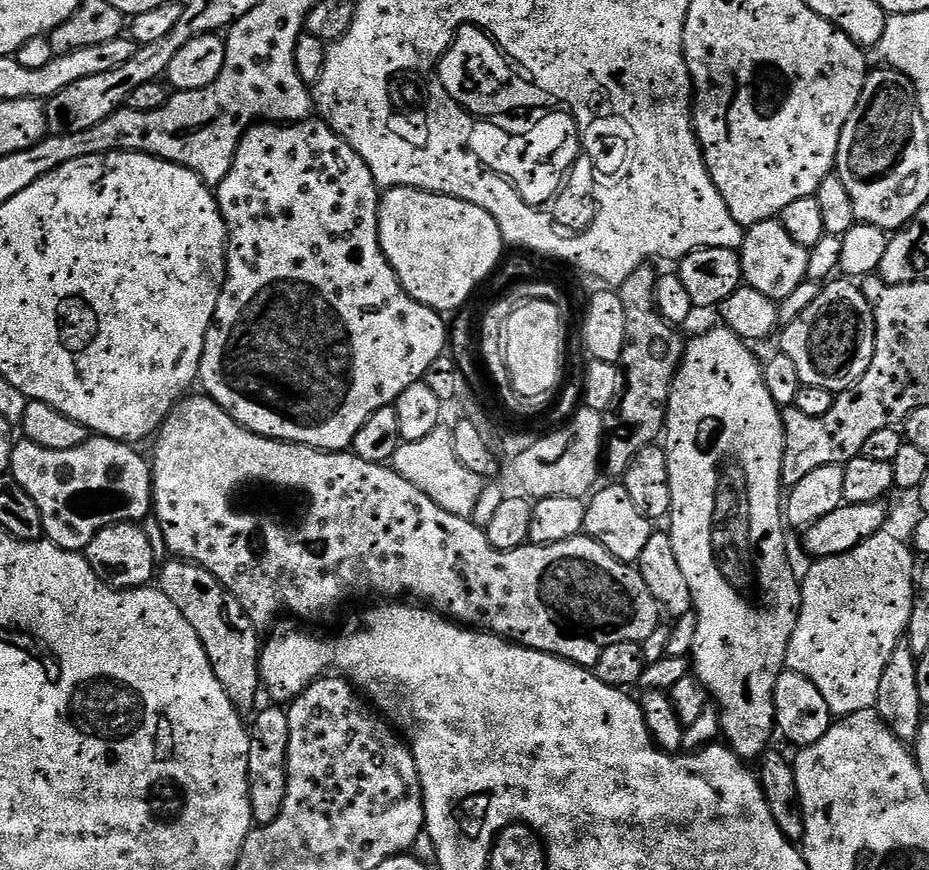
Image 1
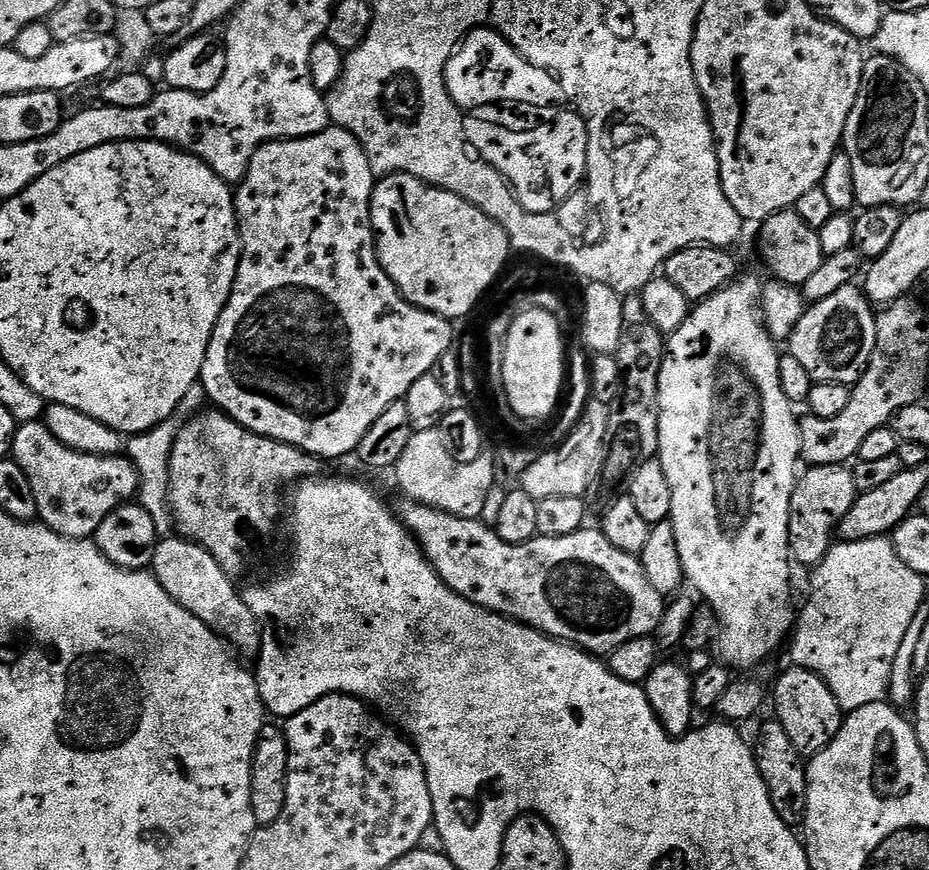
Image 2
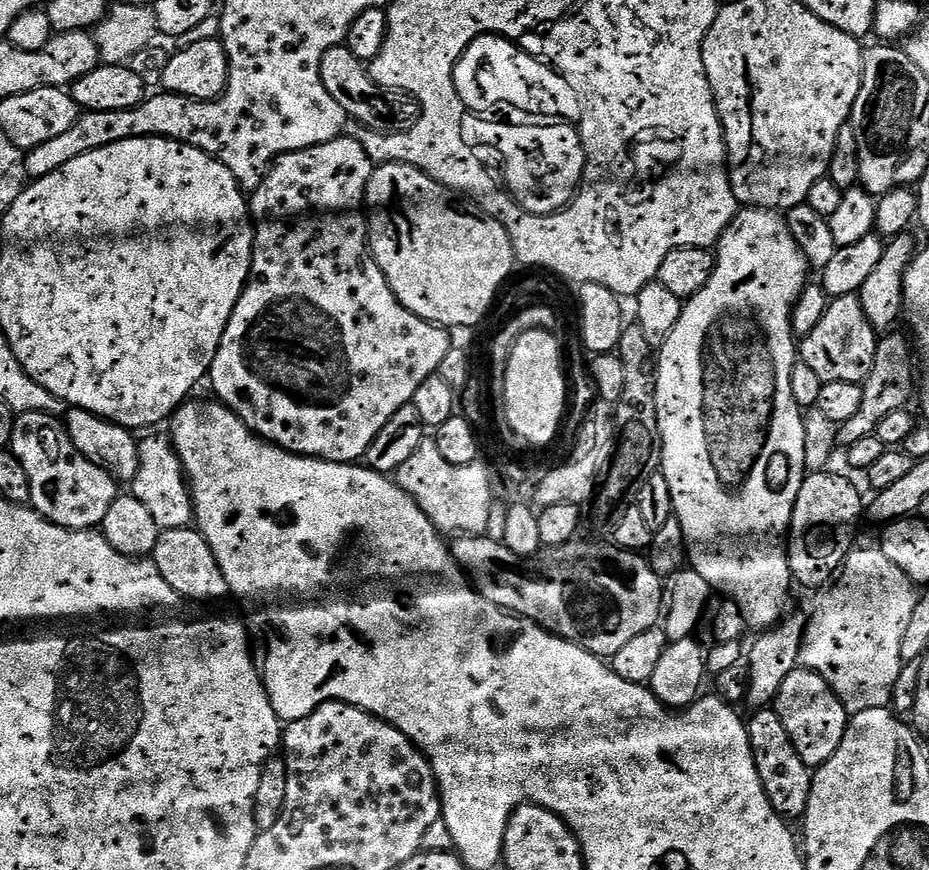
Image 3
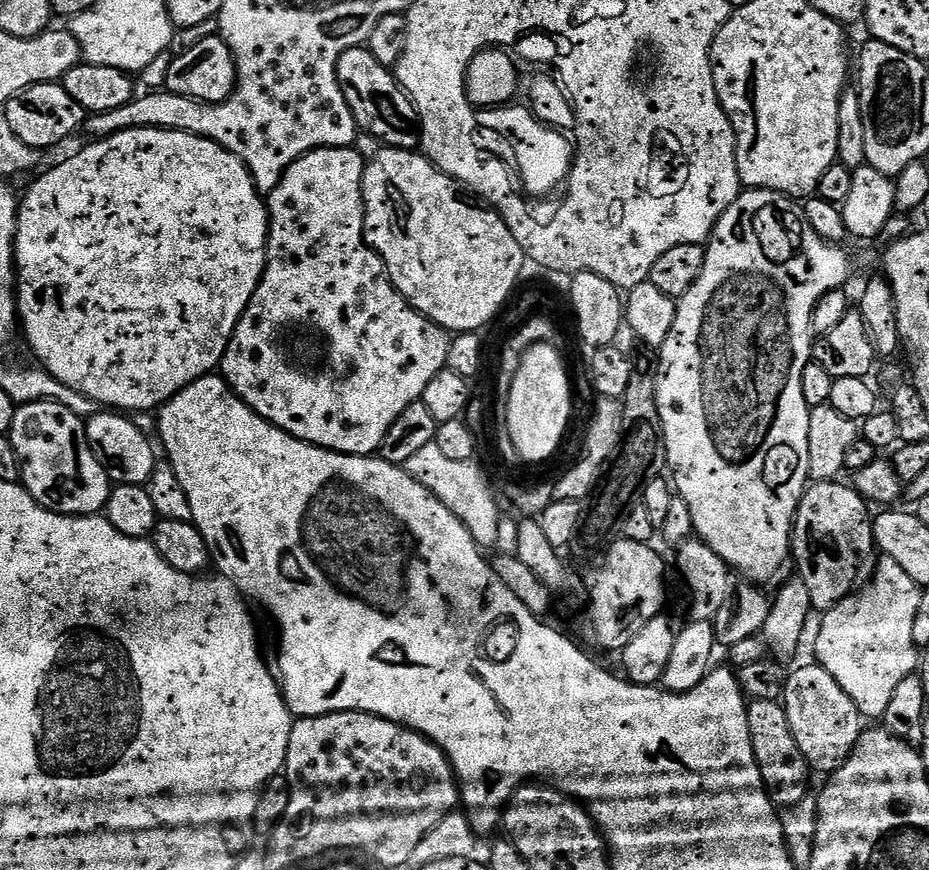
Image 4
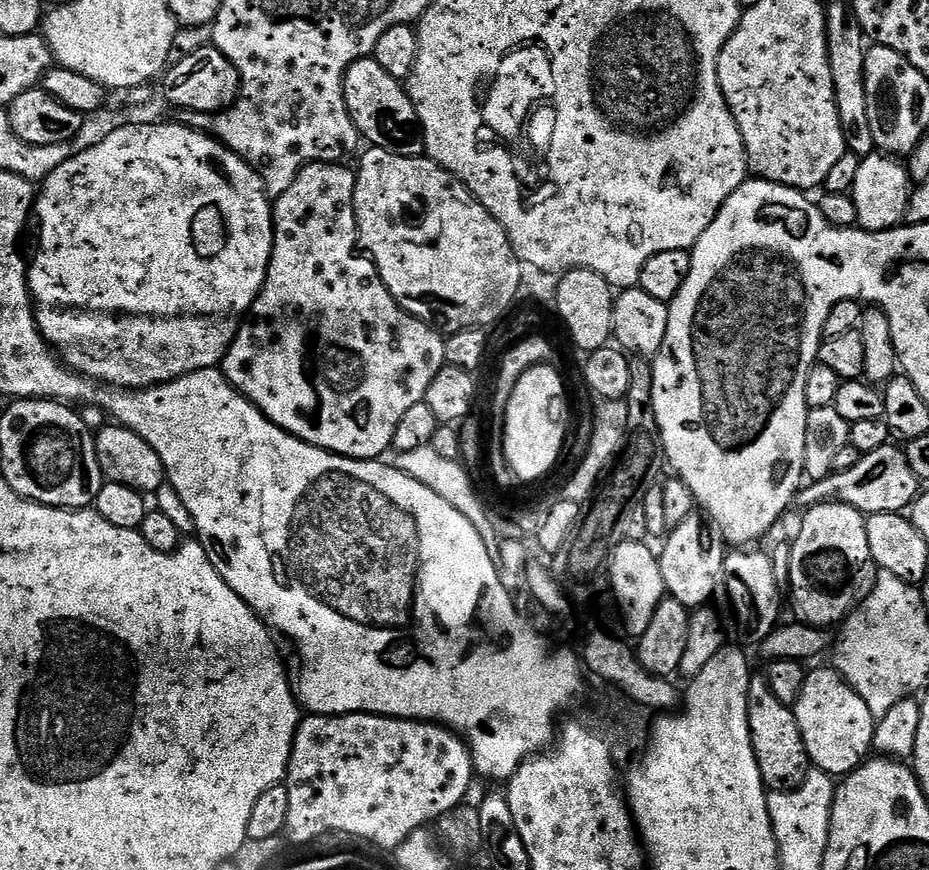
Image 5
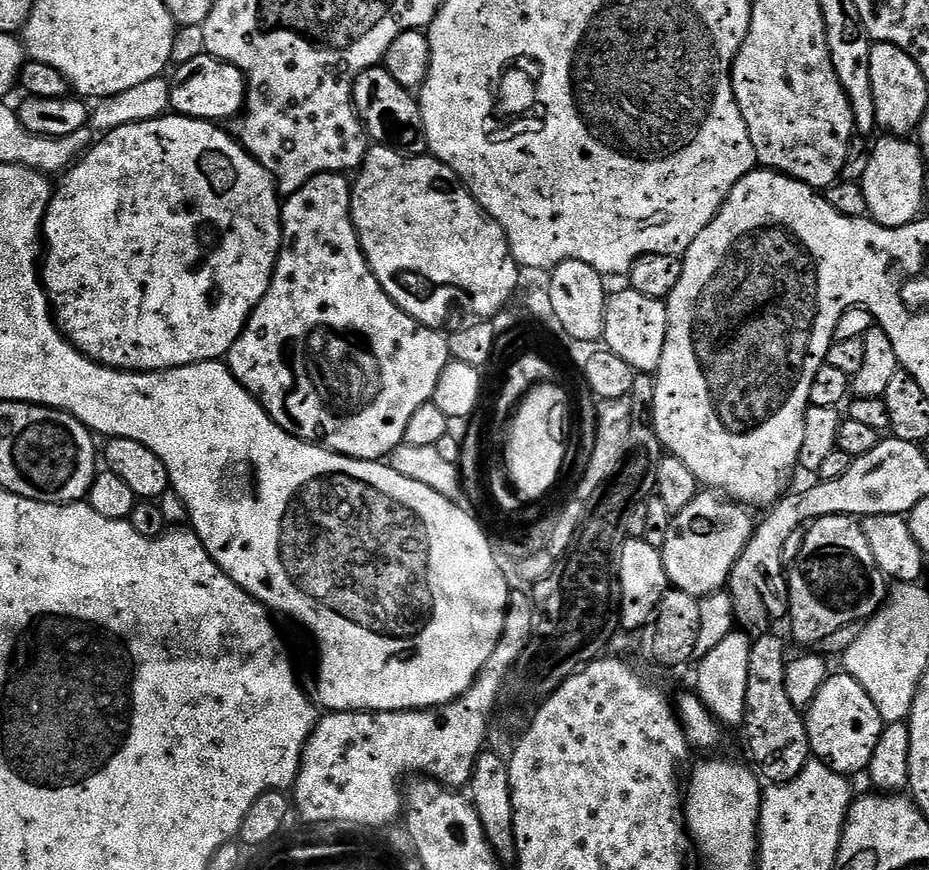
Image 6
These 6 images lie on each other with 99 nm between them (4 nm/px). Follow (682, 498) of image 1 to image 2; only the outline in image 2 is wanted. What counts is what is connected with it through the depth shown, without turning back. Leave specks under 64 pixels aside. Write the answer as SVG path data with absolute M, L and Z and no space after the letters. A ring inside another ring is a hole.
M748 276L737 279L735 282L728 285L727 288L716 292L710 299L701 300L689 311L686 322L682 322L682 326L678 326L676 332L671 333L666 340L666 351L664 353L664 361L662 362L662 370L658 374L658 402L660 403L660 417L658 418L658 446L660 451L658 459L662 470L666 470L666 482L670 482L670 498L672 499L672 515L670 523L674 526L674 538L678 538L678 554L682 554L682 566L684 567L684 578L689 585L693 584L702 595L705 596L707 607L712 608L716 612L716 616L720 619L721 633L718 641L718 649L720 648L719 659L723 661L729 669L737 670L736 668L756 668L780 643L789 639L790 633L794 628L794 608L792 612L792 568L794 569L793 561L790 559L790 549L788 546L788 527L790 526L790 498L796 489L798 479L798 471L796 467L801 467L802 461L800 458L800 425L798 416L795 416L794 406L786 398L786 394L782 394L782 382L778 378L778 370L780 369L781 349L778 350L777 341L772 339L768 329L764 327L764 321L761 313L758 311L760 302L760 293L762 284L759 284L754 277Z

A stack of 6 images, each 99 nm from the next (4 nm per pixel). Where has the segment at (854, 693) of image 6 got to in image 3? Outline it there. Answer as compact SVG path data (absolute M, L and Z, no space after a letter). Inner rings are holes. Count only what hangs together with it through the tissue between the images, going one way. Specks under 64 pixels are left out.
M803 666L796 667L787 675L781 689L778 690L774 707L778 718L782 718L782 726L786 726L786 734L790 734L790 742L794 742L794 750L798 750L798 758L802 758L802 762L806 762L808 768L815 770L830 762L834 750L838 750L838 745L842 743L842 734L846 734L850 713L844 709L834 690L826 682L826 678Z

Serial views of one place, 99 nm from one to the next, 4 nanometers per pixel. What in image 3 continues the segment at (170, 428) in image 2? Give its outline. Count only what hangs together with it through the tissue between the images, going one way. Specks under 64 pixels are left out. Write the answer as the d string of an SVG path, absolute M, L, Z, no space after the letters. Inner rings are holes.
M157 432L138 443L139 466L135 478L130 482L130 492L142 506L153 515L161 531L189 527L194 520L192 497L180 462L180 456L173 447L171 437Z

